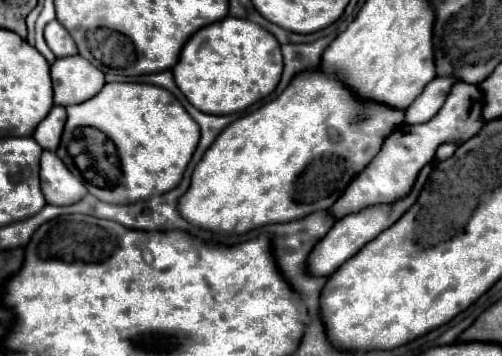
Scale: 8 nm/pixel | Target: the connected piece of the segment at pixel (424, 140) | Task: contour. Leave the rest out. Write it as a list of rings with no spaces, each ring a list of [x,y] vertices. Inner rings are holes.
[[[460,82],[452,88],[442,110],[432,120],[414,126],[402,124],[400,128],[396,128],[396,132],[392,132],[392,136],[388,136],[388,140],[384,142],[380,156],[376,156],[376,160],[372,160],[372,164],[368,164],[368,168],[360,176],[356,176],[356,180],[352,180],[352,184],[348,184],[348,192],[340,196],[340,200],[330,208],[330,212],[336,218],[342,218],[346,214],[364,210],[366,206],[384,204],[384,202],[388,204],[392,200],[398,200],[400,196],[406,196],[418,172],[428,162],[432,162],[434,152],[442,142],[462,144],[462,140],[474,136],[480,130],[480,124],[484,124],[482,100],[484,100],[482,92],[474,84]]]

